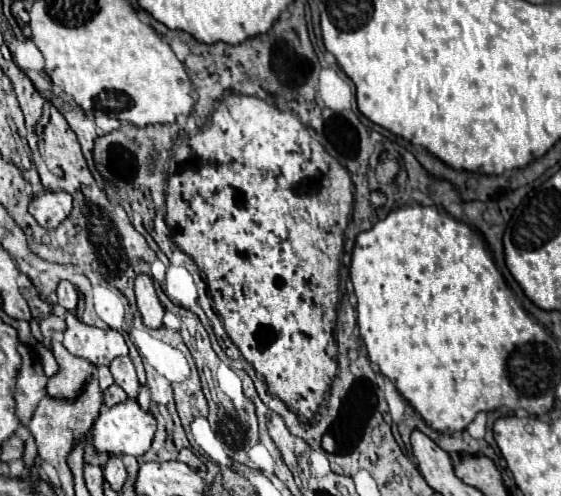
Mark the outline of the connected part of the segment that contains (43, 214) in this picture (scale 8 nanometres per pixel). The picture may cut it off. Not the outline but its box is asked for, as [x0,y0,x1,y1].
[29,193,73,229]

